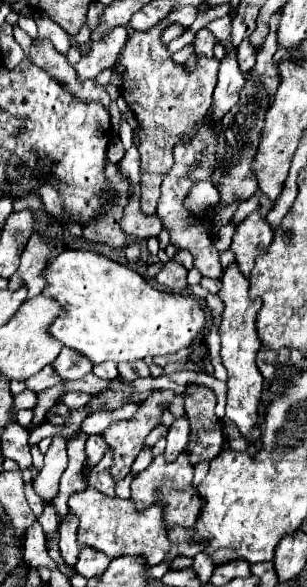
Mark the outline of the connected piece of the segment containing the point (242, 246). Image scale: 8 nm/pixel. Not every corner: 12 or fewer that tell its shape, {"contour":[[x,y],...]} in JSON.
{"contour":[[258,211],[238,225],[230,249],[246,277],[270,247],[272,225]]}

